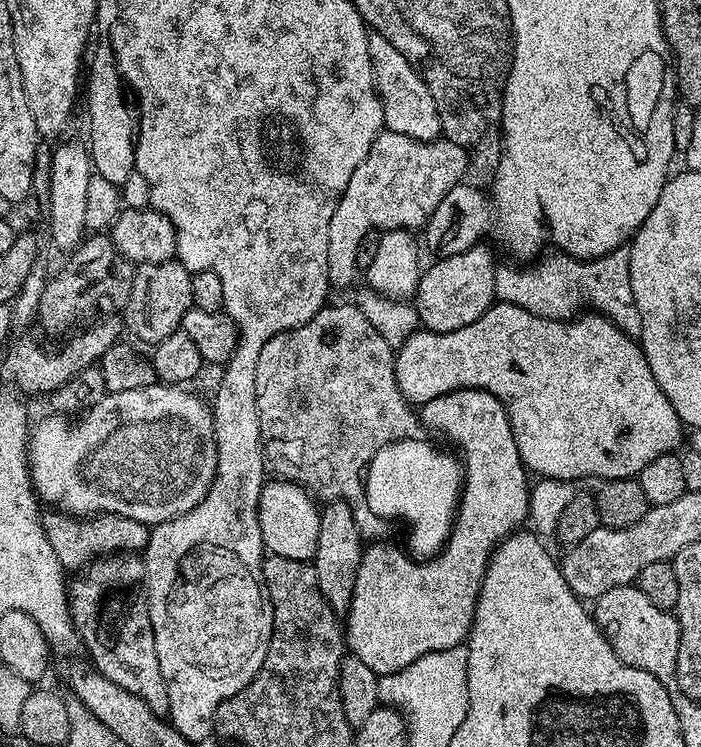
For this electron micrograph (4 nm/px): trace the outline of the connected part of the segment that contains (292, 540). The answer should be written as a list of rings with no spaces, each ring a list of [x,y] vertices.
[[[272,478],[258,498],[258,522],[265,549],[273,556],[311,561],[318,550],[321,505],[303,484]]]

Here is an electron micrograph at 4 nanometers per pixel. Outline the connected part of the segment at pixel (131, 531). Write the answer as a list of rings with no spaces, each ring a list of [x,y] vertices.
[[[48,510],[43,513],[42,519],[46,538],[50,538],[50,546],[54,546],[54,554],[58,554],[58,560],[66,570],[87,569],[93,562],[113,554],[136,554],[148,544],[149,525],[118,514],[101,512],[85,518]]]

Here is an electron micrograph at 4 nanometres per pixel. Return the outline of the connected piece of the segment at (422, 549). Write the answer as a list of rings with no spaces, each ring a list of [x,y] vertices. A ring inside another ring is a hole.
[[[432,440],[427,444],[396,444],[396,448],[388,448],[392,456],[400,456],[404,452],[404,460],[408,460],[408,468],[404,468],[404,476],[400,478],[380,478],[386,476],[386,458],[382,458],[382,452],[378,452],[374,464],[372,464],[372,474],[370,474],[370,484],[368,484],[368,498],[370,506],[380,515],[386,514],[389,521],[402,518],[408,523],[408,544],[406,548],[415,559],[423,562],[431,560],[432,557],[444,549],[444,544],[452,532],[452,525],[456,519],[456,510],[460,503],[462,491],[462,464],[459,459],[447,456],[444,452],[439,452],[437,445]]]

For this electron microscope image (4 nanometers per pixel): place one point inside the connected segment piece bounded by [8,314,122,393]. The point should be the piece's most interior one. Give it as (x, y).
(33, 368)

